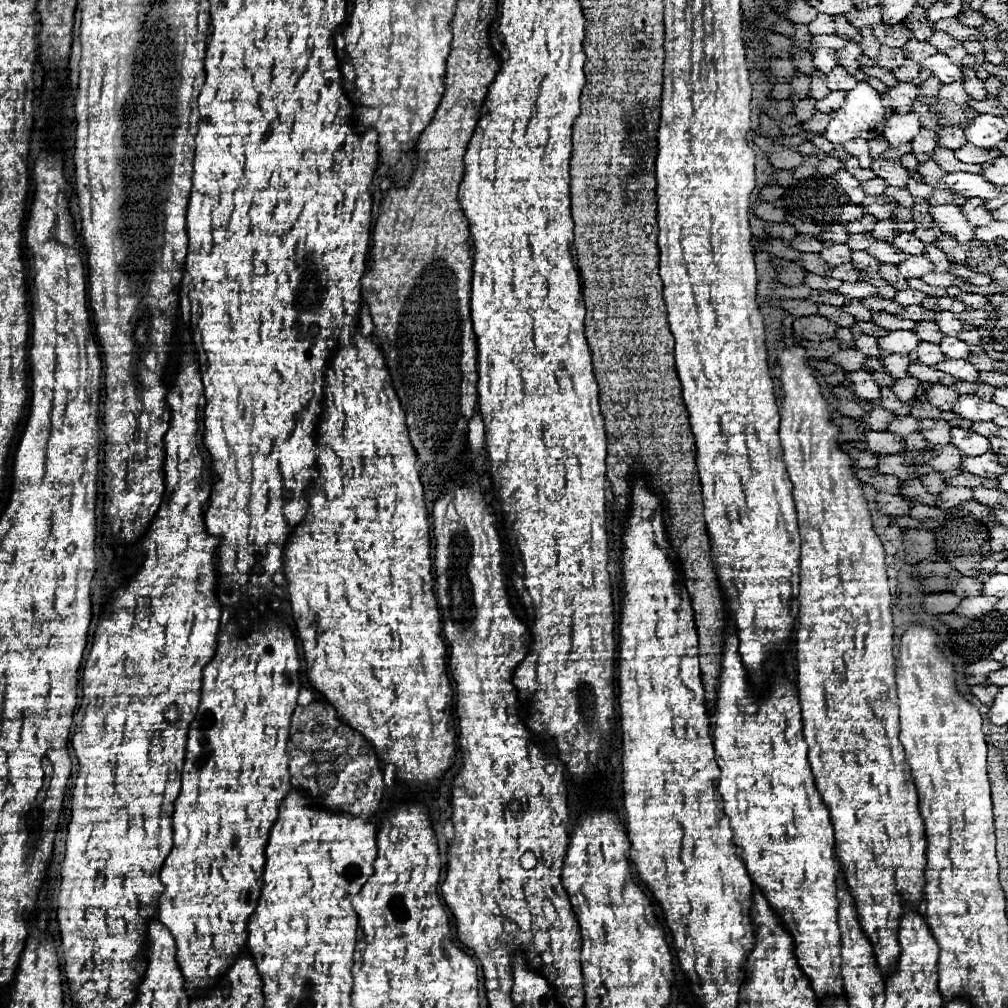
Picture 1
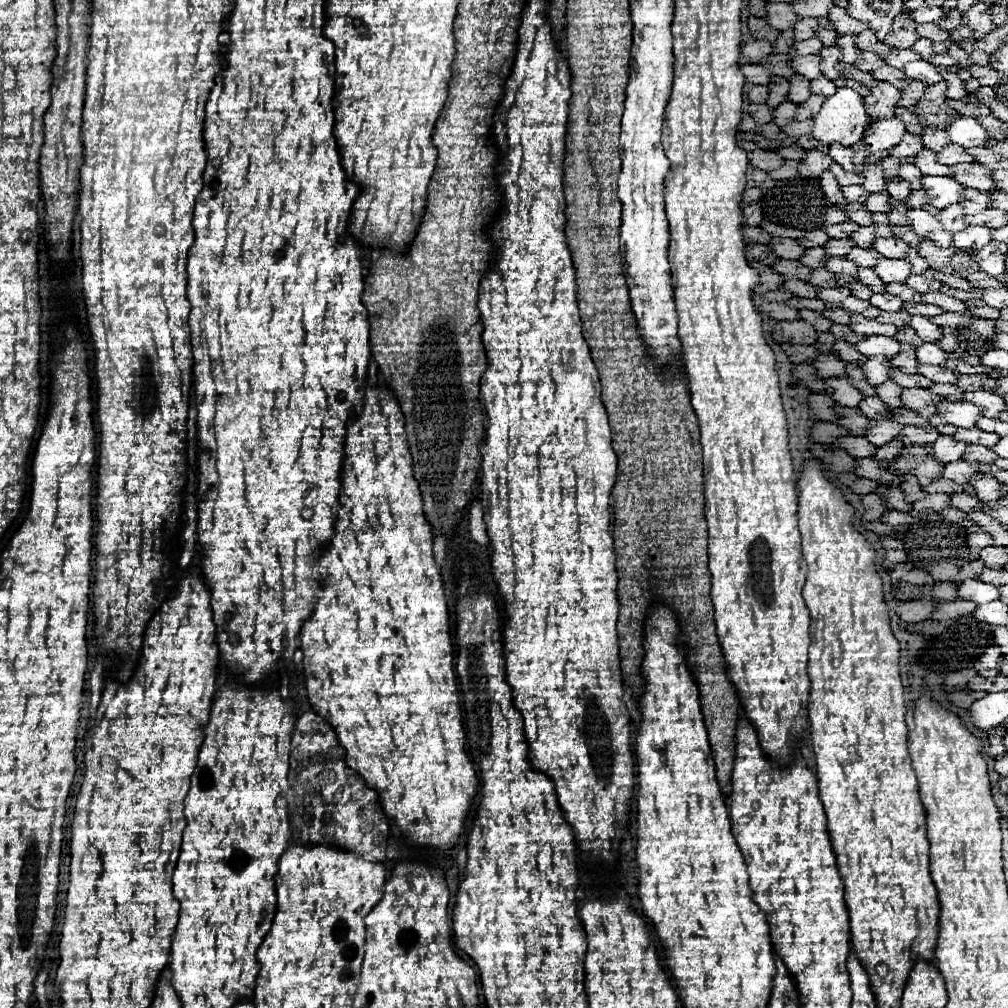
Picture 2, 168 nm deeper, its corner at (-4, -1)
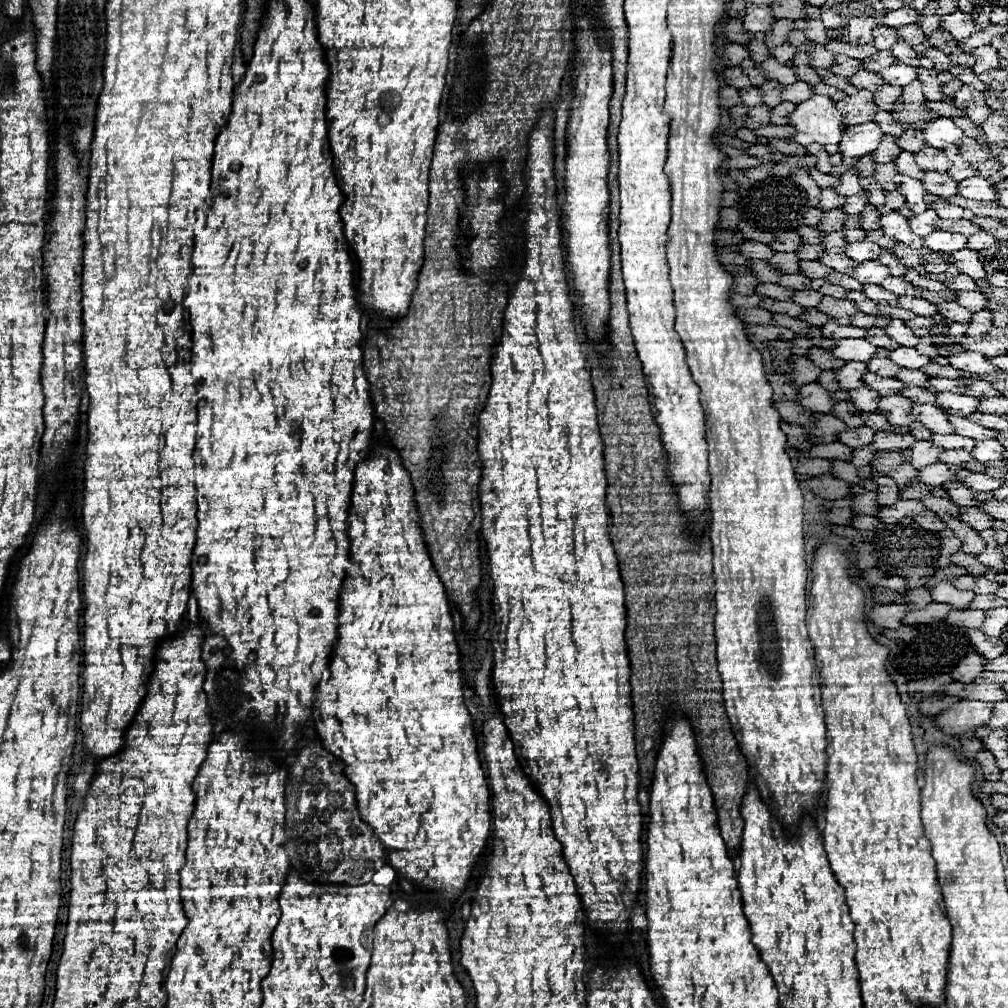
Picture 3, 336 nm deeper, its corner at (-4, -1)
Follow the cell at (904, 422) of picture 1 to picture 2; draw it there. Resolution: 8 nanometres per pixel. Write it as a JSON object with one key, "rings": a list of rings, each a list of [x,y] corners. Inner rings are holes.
{"rings":[[[884,418],[884,420],[872,422],[870,428],[866,428],[866,438],[876,446],[884,446],[884,444],[892,442],[900,434],[900,430],[902,430],[902,426],[896,420]]]}

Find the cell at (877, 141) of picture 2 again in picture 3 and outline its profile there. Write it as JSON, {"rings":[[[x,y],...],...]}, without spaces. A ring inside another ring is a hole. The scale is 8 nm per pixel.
{"rings":[[[874,122],[848,126],[848,132],[844,132],[844,136],[840,138],[838,152],[842,156],[852,156],[852,158],[872,154],[876,150],[878,142],[882,140],[882,136],[884,134],[880,132],[880,128]]]}

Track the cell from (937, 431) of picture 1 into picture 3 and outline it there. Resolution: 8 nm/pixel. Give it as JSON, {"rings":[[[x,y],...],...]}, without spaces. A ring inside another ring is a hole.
{"rings":[[[876,432],[870,446],[874,450],[906,450],[914,444],[914,436],[904,434],[892,434],[892,432]]]}

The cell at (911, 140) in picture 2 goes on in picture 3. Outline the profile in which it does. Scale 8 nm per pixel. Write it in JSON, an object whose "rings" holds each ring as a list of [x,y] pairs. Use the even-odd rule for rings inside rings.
{"rings":[[[884,136],[884,140],[880,142],[880,148],[876,148],[876,152],[872,152],[872,160],[878,162],[878,164],[894,162],[898,154],[900,154],[900,148],[896,146],[896,138],[894,136]]]}

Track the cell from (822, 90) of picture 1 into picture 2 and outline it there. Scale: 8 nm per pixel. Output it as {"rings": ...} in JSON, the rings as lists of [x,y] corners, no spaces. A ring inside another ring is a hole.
{"rings":[[[794,74],[794,76],[790,78],[790,84],[792,84],[792,88],[790,88],[788,100],[796,102],[796,104],[802,104],[804,100],[808,100],[808,98],[812,96],[812,92],[810,92],[810,88],[808,88],[810,80],[804,78],[802,74]]]}

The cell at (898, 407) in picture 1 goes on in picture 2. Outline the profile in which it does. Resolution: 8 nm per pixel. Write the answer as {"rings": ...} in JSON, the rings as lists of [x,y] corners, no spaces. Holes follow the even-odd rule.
{"rings":[[[870,396],[864,398],[858,406],[870,420],[880,420],[880,418],[890,418],[890,410],[888,406],[878,398],[878,396]]]}

